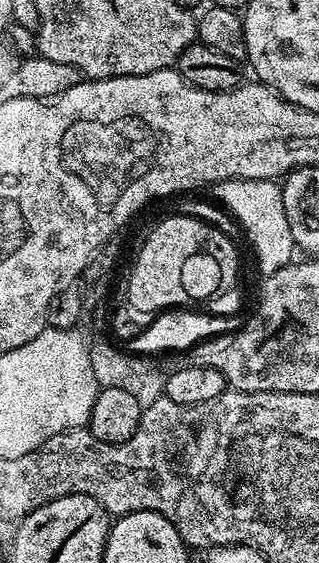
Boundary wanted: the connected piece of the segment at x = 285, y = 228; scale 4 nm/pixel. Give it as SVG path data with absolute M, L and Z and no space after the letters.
M233 178L230 182L217 182L211 187L215 201L238 223L241 231L248 233L261 275L278 272L294 258L294 243L290 236L290 224L286 224L286 212L282 204L282 189L275 181L259 182Z

